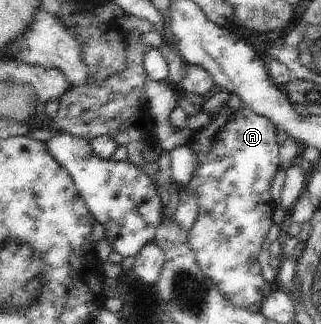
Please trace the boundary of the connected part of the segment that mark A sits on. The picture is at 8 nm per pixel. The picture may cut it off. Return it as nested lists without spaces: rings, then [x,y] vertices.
[[[231,105],[221,108],[211,116],[210,124],[200,129],[195,137],[192,149],[198,156],[200,167],[194,181],[187,187],[200,202],[200,217],[190,232],[192,249],[198,254],[198,260],[204,271],[215,281],[220,291],[236,307],[247,308],[254,303],[263,303],[273,292],[271,283],[263,279],[259,255],[263,239],[267,237],[273,224],[273,199],[269,189],[279,167],[279,145],[275,125],[267,117],[257,115],[246,106],[233,110]]]

